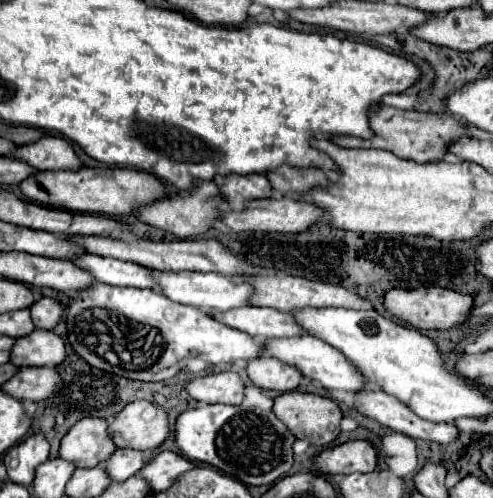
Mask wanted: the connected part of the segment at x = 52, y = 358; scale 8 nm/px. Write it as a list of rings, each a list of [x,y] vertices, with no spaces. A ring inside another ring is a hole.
[[[34,329],[30,335],[16,339],[12,363],[18,367],[58,367],[64,361],[66,343],[54,331]]]

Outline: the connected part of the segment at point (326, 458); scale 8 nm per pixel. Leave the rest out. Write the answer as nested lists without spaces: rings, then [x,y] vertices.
[[[348,441],[322,451],[314,463],[326,475],[368,473],[378,467],[378,449],[370,441]]]

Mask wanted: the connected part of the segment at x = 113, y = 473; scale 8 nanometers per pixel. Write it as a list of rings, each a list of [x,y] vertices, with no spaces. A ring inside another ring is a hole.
[[[116,449],[108,461],[108,475],[112,481],[126,481],[144,467],[146,459],[142,451],[136,449]]]

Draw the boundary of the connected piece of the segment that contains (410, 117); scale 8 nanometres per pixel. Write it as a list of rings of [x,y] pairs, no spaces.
[[[372,105],[368,111],[370,127],[372,127],[372,137],[370,139],[360,139],[360,137],[350,137],[350,135],[332,135],[332,143],[340,147],[376,147],[376,149],[386,149],[392,151],[394,155],[402,159],[412,159],[416,163],[426,163],[426,161],[438,161],[446,153],[446,147],[464,135],[462,121],[458,121],[452,115],[440,117],[434,113],[420,113],[420,111],[402,111],[396,107],[386,107],[386,105]]]

